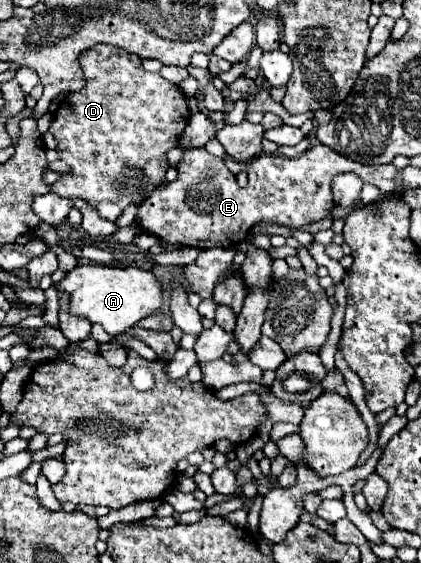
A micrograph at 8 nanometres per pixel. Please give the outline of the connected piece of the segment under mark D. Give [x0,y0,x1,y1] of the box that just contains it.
[50,46,190,220]

